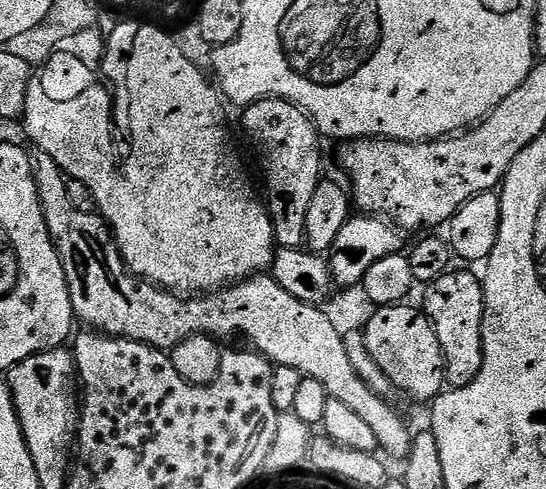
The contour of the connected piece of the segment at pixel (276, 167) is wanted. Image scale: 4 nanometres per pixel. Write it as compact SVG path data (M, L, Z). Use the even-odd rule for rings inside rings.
M260 99L244 108L245 135L253 142L261 158L261 171L269 186L267 206L273 218L273 238L278 248L300 248L305 243L307 209L315 197L315 189L321 184L322 136L309 114L285 99Z

